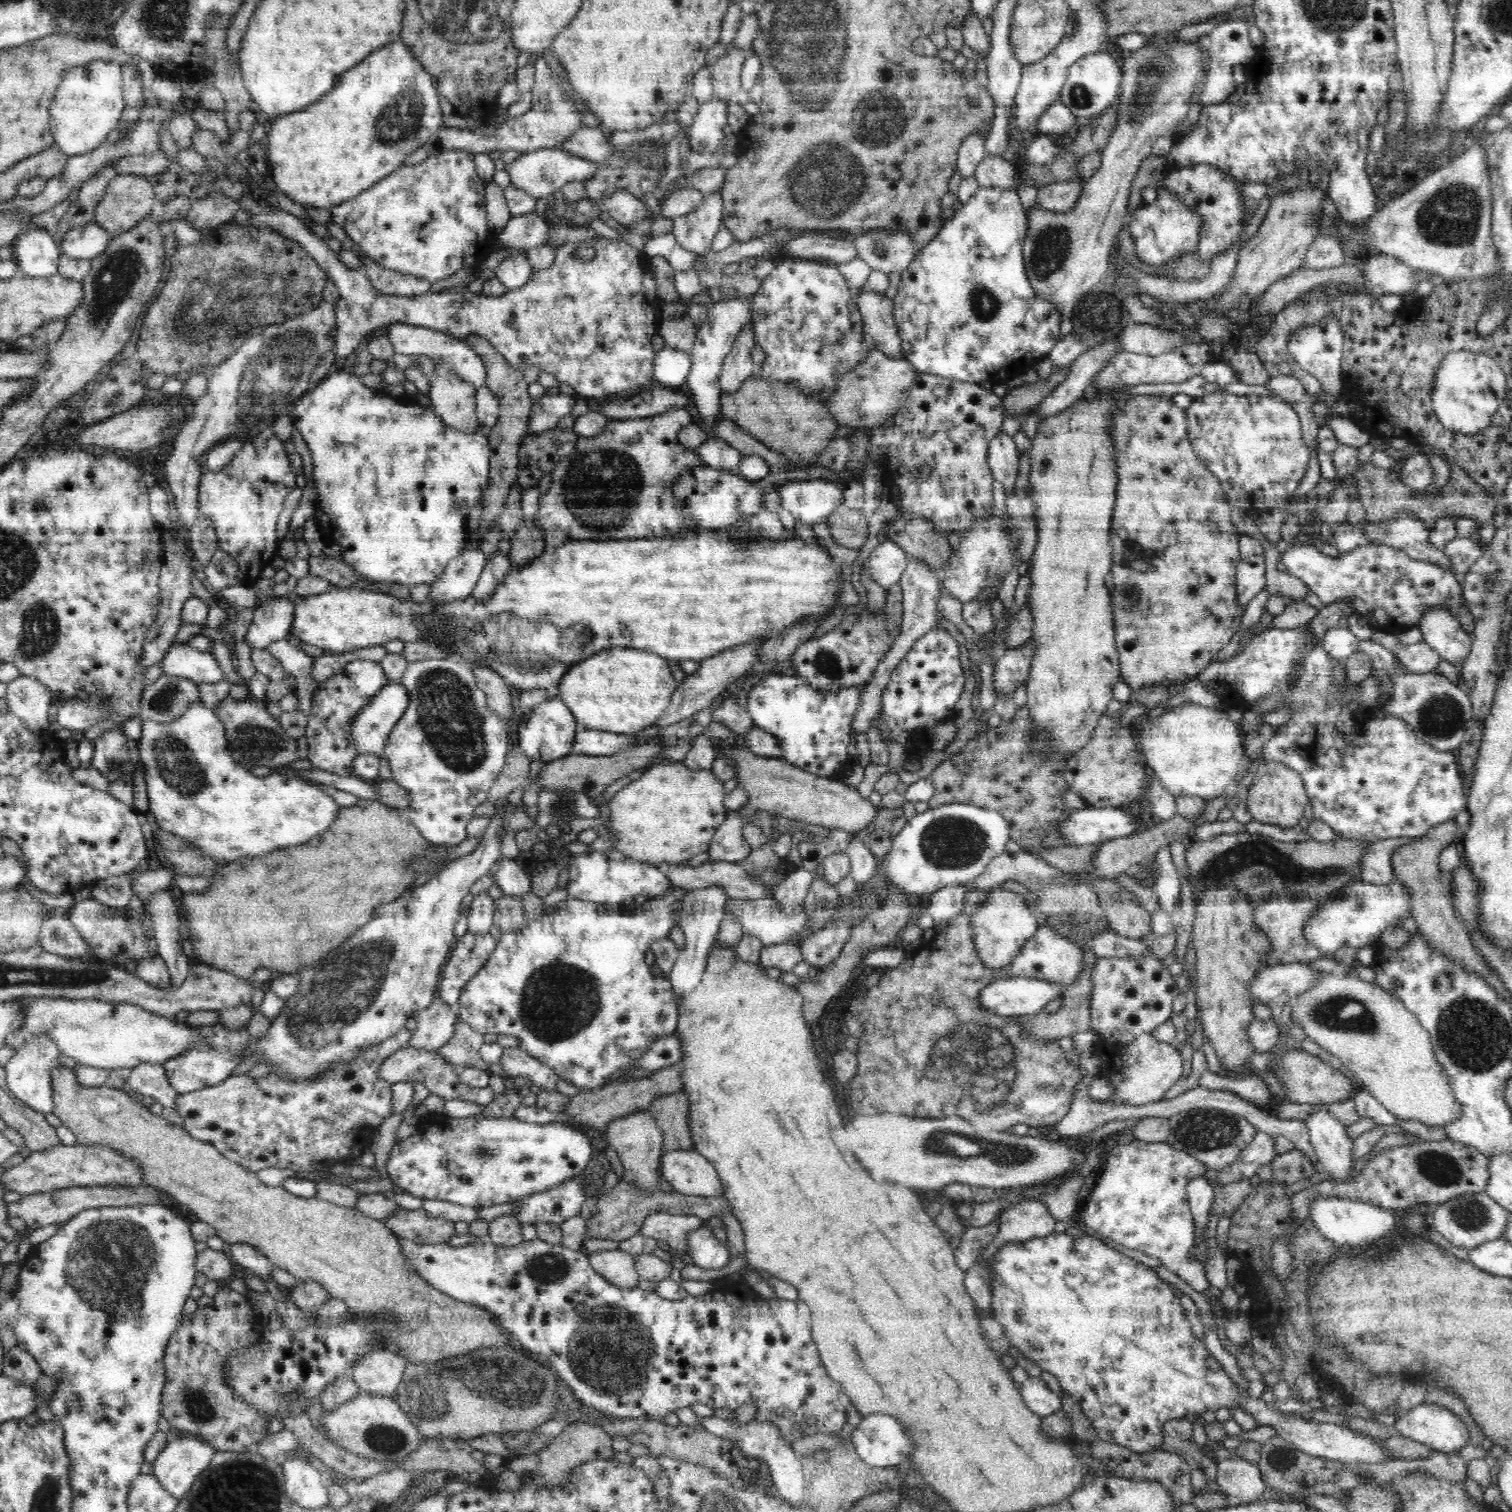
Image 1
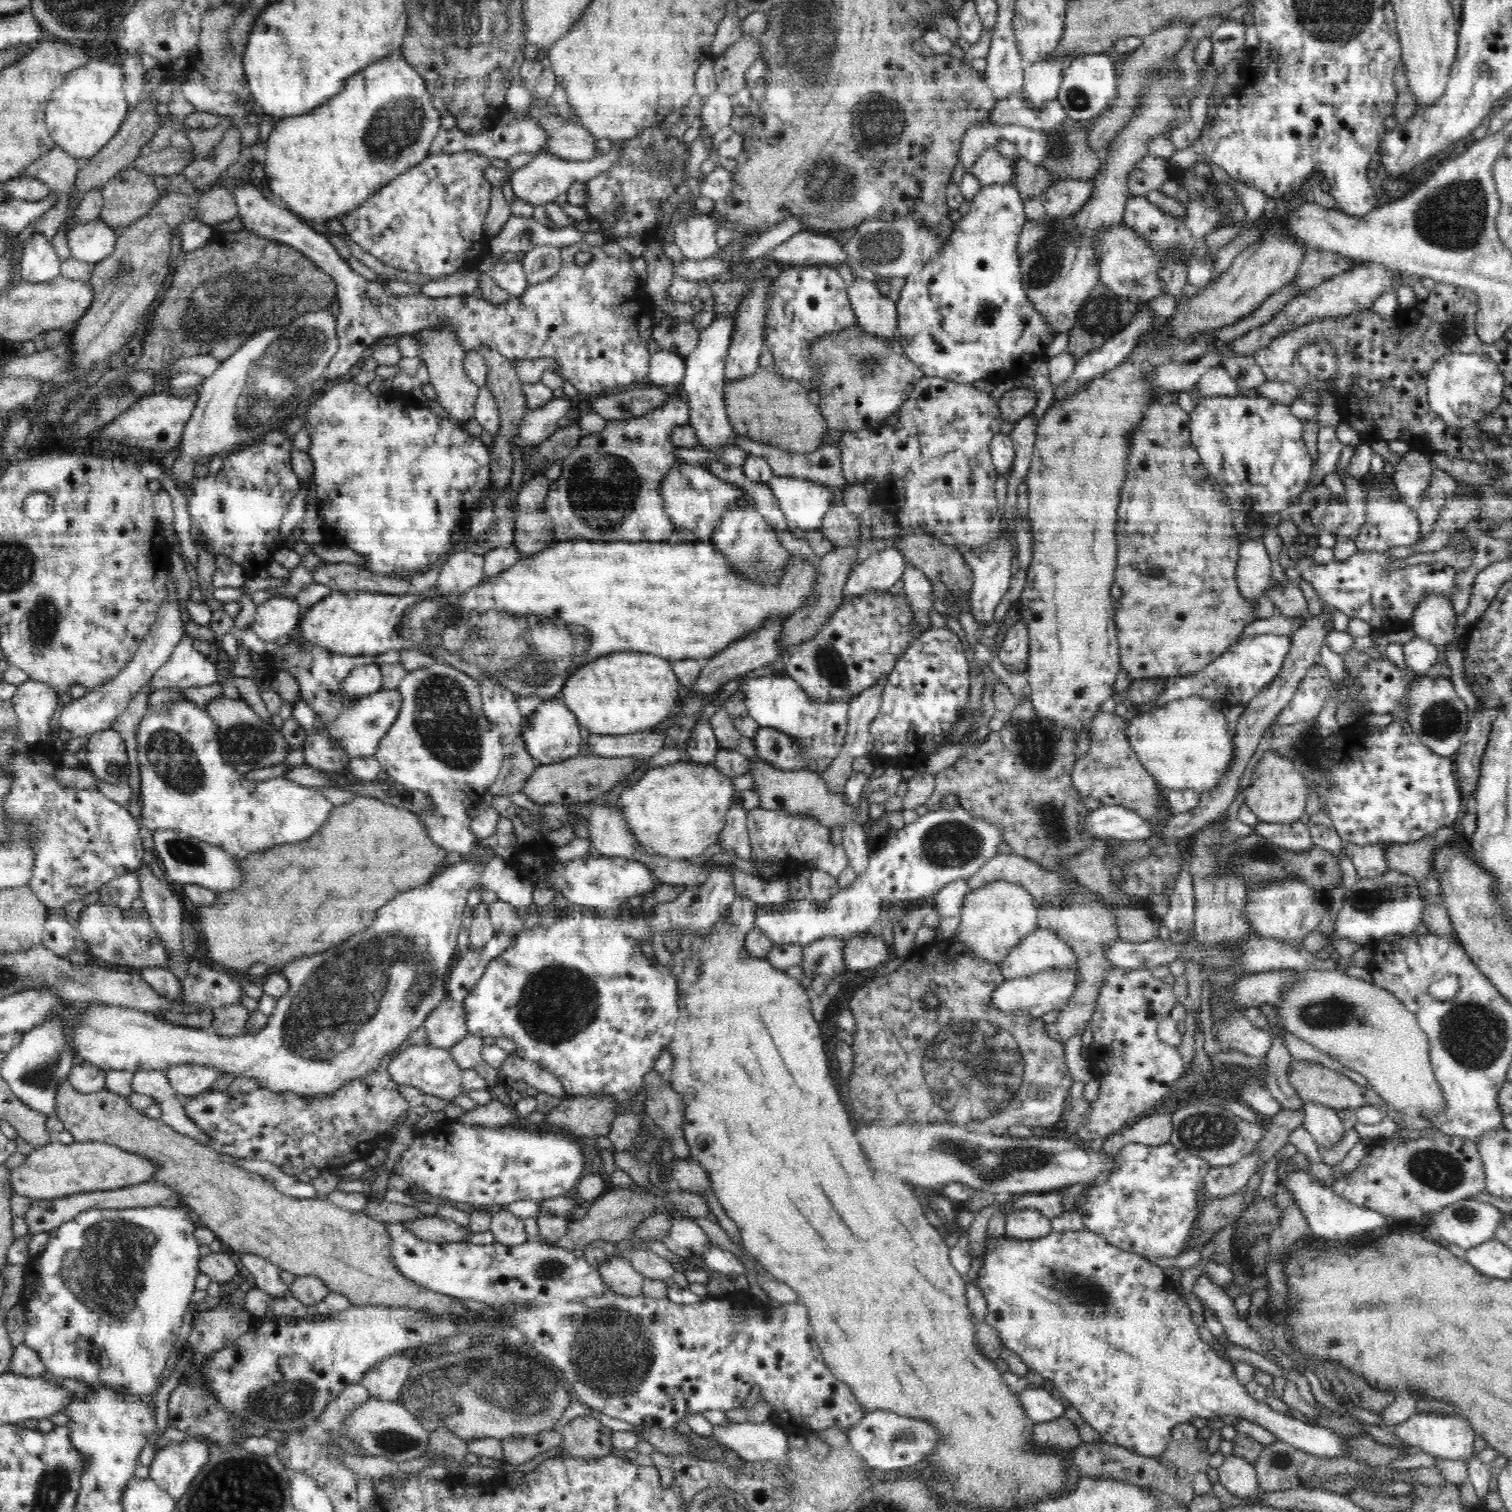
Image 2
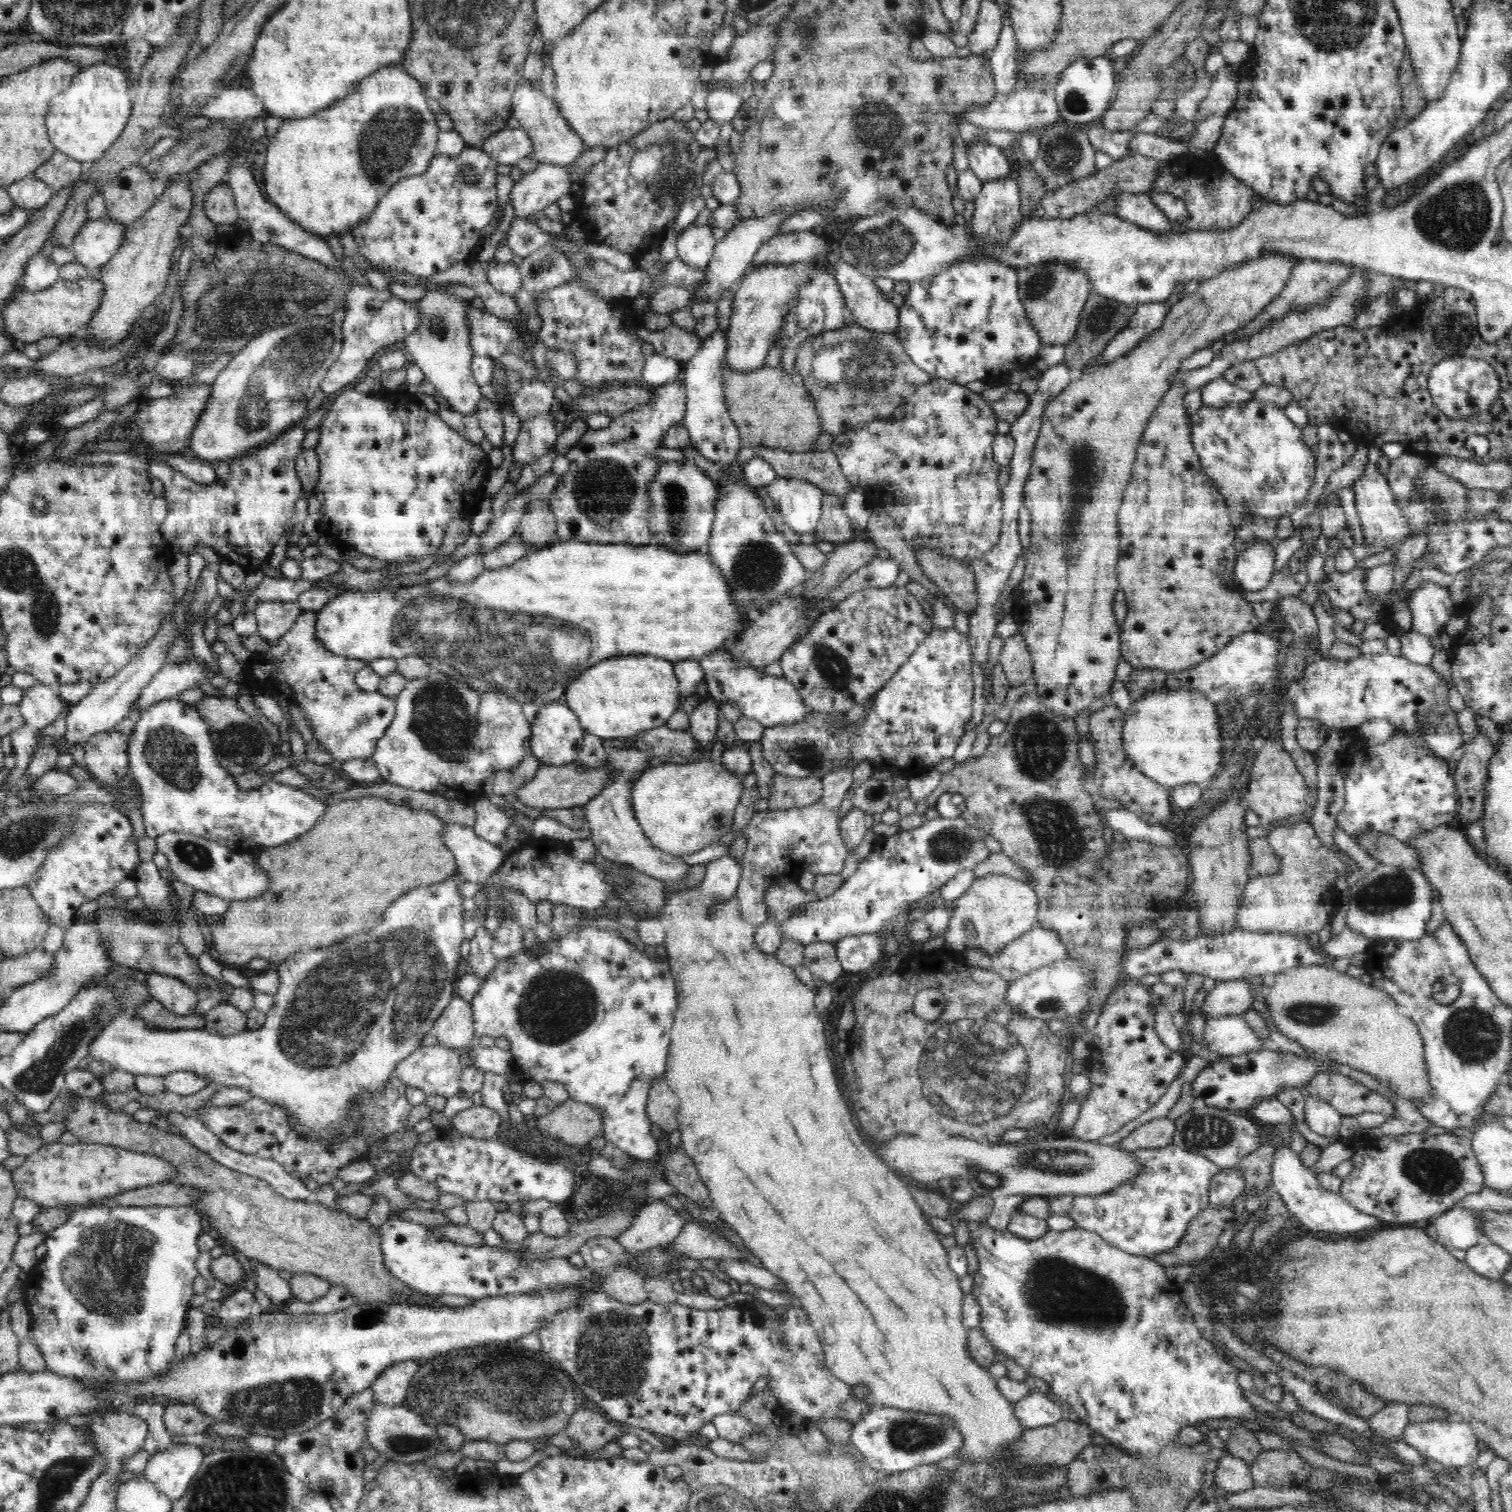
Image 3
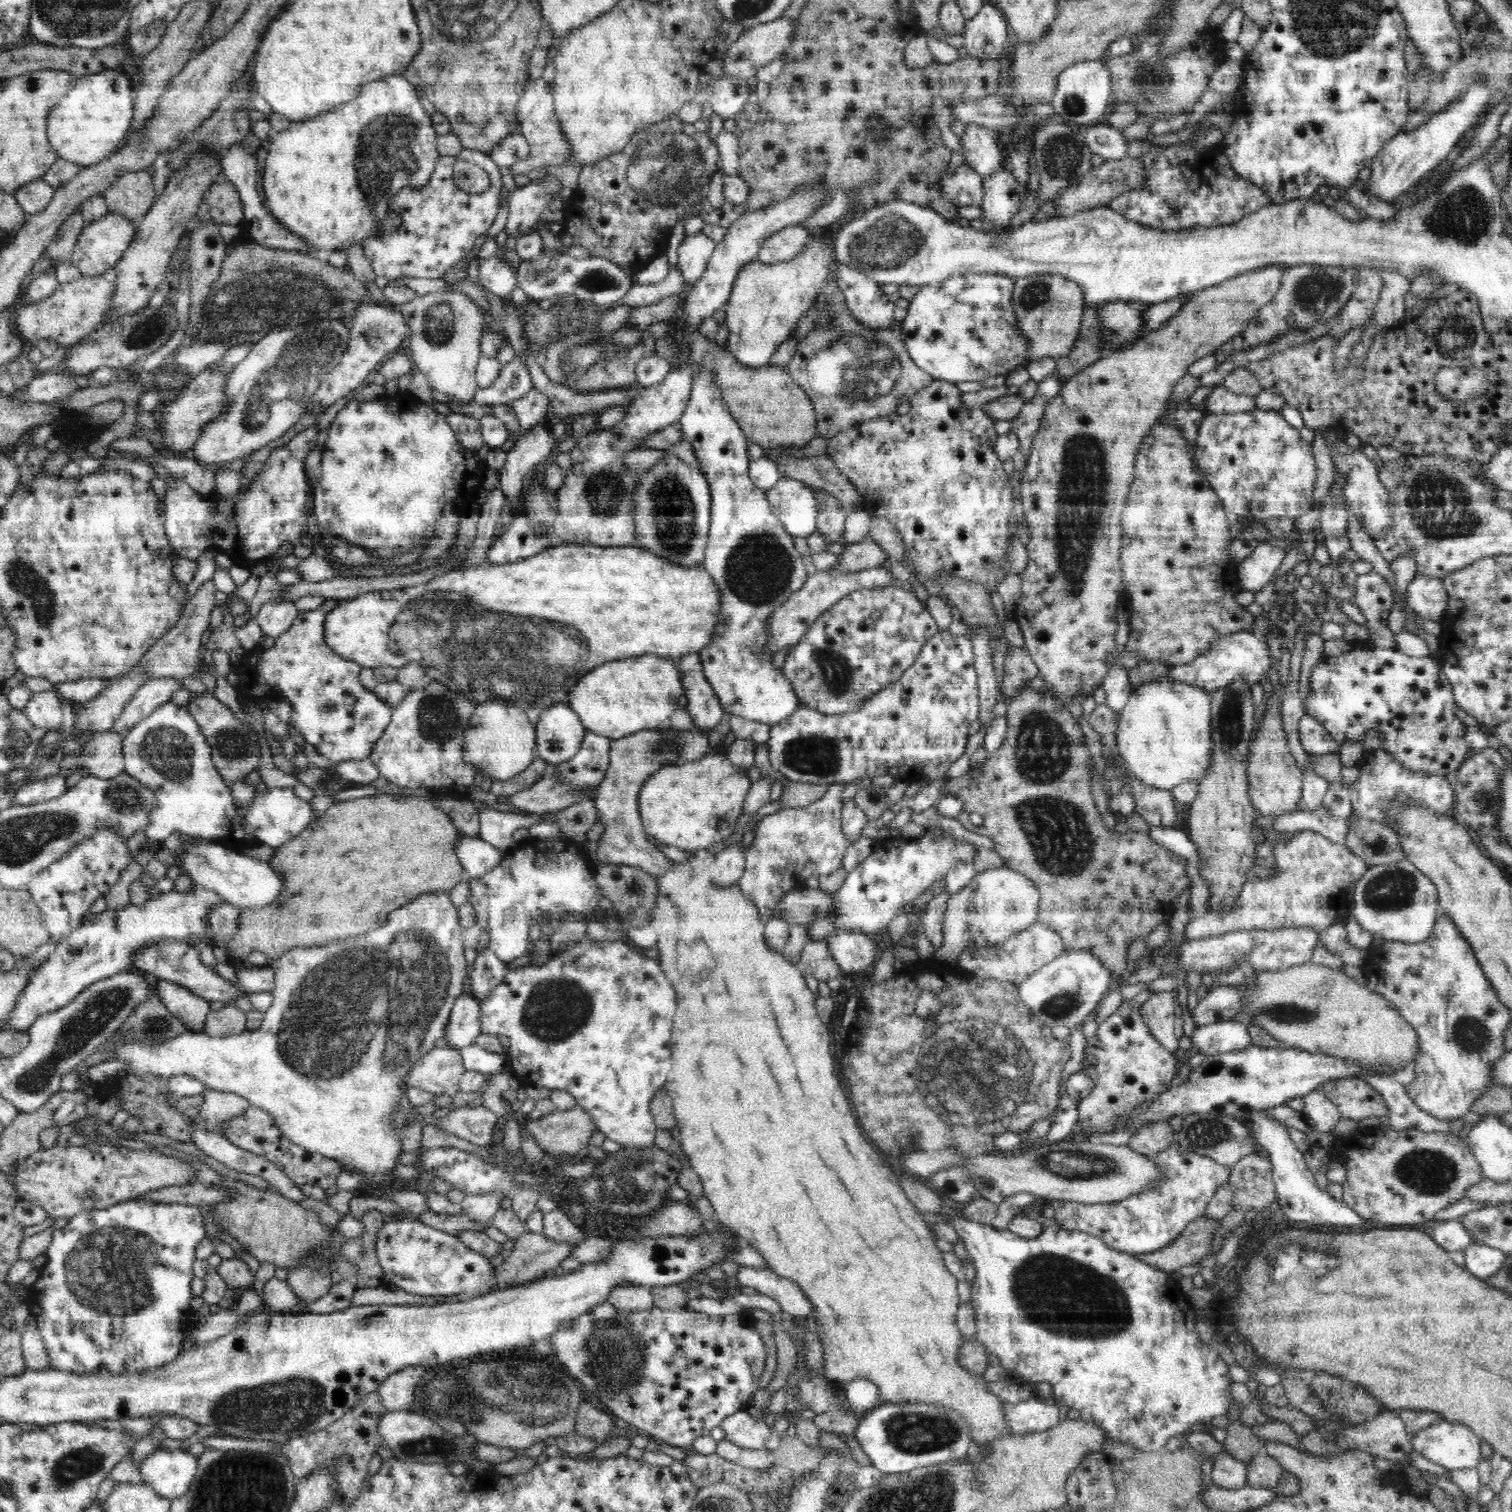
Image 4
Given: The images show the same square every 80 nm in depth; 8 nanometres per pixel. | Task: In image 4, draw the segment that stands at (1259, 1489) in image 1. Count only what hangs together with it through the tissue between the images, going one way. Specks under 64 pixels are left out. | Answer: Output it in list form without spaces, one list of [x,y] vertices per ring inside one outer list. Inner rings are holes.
[[[1218,1453],[1210,1476],[1218,1488],[1226,1490],[1244,1488],[1248,1485],[1247,1464],[1235,1460],[1228,1453]]]

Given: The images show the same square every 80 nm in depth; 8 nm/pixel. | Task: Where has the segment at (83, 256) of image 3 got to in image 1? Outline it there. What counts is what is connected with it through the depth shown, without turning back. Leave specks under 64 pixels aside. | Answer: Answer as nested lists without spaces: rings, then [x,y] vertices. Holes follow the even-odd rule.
[[[91,221],[68,230],[59,245],[62,255],[75,259],[90,259],[103,253],[114,236],[105,228]]]

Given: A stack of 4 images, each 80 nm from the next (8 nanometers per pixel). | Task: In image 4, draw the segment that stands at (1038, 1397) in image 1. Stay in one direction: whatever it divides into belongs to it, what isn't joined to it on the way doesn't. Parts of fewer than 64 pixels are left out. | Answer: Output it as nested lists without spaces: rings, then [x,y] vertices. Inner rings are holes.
[[[1033,1396],[1030,1400],[1006,1407],[1007,1424],[1011,1435],[1036,1434],[1058,1426],[1064,1417],[1064,1410],[1052,1406]]]

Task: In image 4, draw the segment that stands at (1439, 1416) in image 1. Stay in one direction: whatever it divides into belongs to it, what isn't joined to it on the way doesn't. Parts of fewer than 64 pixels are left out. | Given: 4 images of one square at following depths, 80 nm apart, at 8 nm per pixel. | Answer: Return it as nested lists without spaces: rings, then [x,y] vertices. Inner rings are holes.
[[[1438,1422],[1410,1438],[1414,1451],[1446,1470],[1473,1469],[1483,1458],[1480,1453],[1483,1440],[1462,1424]]]

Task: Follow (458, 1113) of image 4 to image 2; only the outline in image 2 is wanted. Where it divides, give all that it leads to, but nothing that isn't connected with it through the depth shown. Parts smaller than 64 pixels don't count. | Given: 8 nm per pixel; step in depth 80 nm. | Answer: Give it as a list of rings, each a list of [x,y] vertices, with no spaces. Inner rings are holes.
[[[491,1100],[485,1105],[478,1105],[476,1108],[468,1110],[457,1120],[468,1125],[495,1127],[514,1123],[516,1120],[520,1121],[520,1118],[516,1106],[515,1109],[510,1109],[500,1101]]]

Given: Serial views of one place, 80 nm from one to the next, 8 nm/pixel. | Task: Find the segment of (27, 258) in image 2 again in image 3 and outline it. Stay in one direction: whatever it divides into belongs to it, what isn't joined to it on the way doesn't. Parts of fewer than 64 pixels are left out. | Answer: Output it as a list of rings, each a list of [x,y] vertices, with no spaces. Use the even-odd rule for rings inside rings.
[[[44,252],[32,255],[20,278],[21,287],[30,292],[51,287],[60,278],[59,267],[50,257],[44,256]]]

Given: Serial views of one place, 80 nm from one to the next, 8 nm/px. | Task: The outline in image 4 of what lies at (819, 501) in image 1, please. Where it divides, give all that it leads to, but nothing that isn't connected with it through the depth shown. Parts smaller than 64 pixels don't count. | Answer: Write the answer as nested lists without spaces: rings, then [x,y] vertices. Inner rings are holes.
[[[786,477],[765,490],[765,494],[772,513],[792,537],[817,532],[818,502],[812,487]]]

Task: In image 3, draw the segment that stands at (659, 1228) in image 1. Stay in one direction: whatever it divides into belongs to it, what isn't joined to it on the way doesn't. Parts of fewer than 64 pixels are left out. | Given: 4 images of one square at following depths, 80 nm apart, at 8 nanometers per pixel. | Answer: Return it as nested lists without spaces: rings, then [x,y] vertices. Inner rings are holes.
[[[697,1222],[686,1223],[670,1245],[675,1252],[686,1254],[694,1260],[726,1258],[744,1261],[746,1255],[751,1253],[750,1250],[740,1251],[730,1241],[719,1237],[710,1229],[701,1227]]]

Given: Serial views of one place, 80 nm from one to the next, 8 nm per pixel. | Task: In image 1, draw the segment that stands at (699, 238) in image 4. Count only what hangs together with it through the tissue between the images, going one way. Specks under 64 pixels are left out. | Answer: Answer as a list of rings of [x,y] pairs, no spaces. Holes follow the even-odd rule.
[[[721,192],[703,194],[703,203],[690,214],[673,218],[671,234],[688,251],[704,256],[723,224]]]

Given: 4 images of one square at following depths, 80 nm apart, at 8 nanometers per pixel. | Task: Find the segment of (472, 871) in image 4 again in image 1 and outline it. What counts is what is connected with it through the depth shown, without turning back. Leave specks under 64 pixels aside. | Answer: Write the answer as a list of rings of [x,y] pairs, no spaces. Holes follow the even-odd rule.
[[[456,657],[425,658],[411,662],[404,671],[401,683],[406,687],[410,704],[400,721],[392,728],[381,756],[388,759],[391,780],[407,790],[409,805],[399,812],[434,845],[453,847],[468,838],[466,827],[472,820],[474,810],[487,796],[496,777],[506,766],[508,723],[488,705],[484,691],[477,685],[471,667]]]

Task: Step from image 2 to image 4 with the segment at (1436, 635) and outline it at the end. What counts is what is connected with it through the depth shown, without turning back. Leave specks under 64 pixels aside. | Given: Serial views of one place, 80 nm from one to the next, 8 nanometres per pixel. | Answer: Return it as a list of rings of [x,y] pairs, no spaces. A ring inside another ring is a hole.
[[[1416,575],[1407,586],[1407,605],[1422,620],[1440,624],[1448,606],[1448,593],[1442,580]]]

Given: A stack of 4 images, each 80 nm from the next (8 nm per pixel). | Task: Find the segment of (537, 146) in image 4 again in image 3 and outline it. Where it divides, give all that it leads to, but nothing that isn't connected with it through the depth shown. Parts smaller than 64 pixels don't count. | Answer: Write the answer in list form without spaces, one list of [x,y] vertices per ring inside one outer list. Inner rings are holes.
[[[523,81],[512,94],[513,123],[524,127],[532,137],[532,156],[538,163],[568,165],[576,162],[586,150],[580,137],[570,129],[568,121],[560,114],[554,98],[547,98],[539,82]]]

